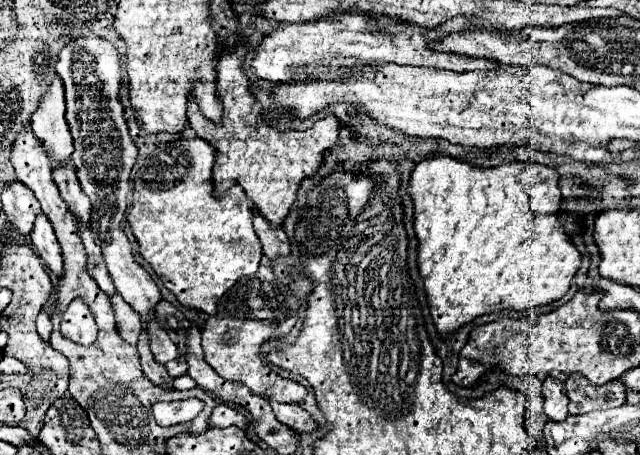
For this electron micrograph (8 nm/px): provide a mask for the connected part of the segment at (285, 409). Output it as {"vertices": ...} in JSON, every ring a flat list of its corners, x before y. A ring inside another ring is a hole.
{"vertices":[[272,397,268,401,270,401,270,407,274,409,276,419,280,423,288,425,290,429,294,429,298,433,306,433,306,431,316,429,316,423,310,419,310,415,302,407,298,407,296,403,280,403,280,401,274,401]]}

